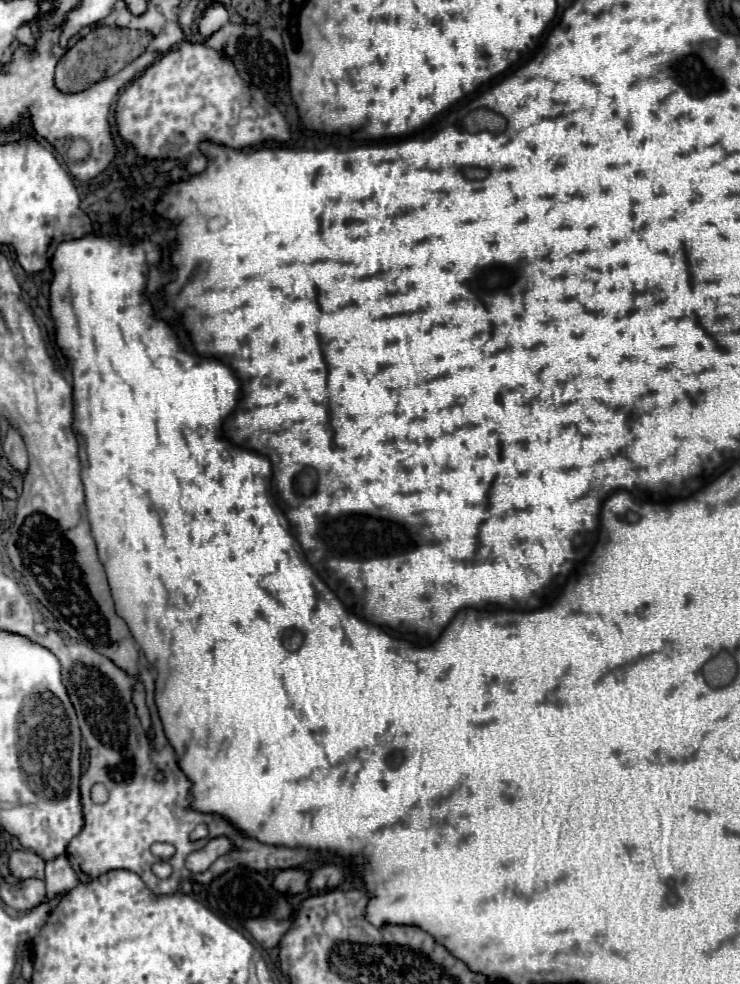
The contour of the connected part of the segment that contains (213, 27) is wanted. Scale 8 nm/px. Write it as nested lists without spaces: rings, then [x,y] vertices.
[[[214,4],[206,10],[206,14],[200,20],[200,34],[204,38],[212,36],[212,32],[218,32],[228,22],[228,12],[222,4]]]

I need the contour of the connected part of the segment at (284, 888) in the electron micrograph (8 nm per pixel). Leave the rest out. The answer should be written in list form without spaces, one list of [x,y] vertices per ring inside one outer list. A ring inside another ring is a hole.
[[[286,868],[286,870],[278,872],[278,876],[274,880],[274,888],[280,892],[288,892],[288,894],[300,894],[308,888],[310,876],[312,876],[310,870]]]

